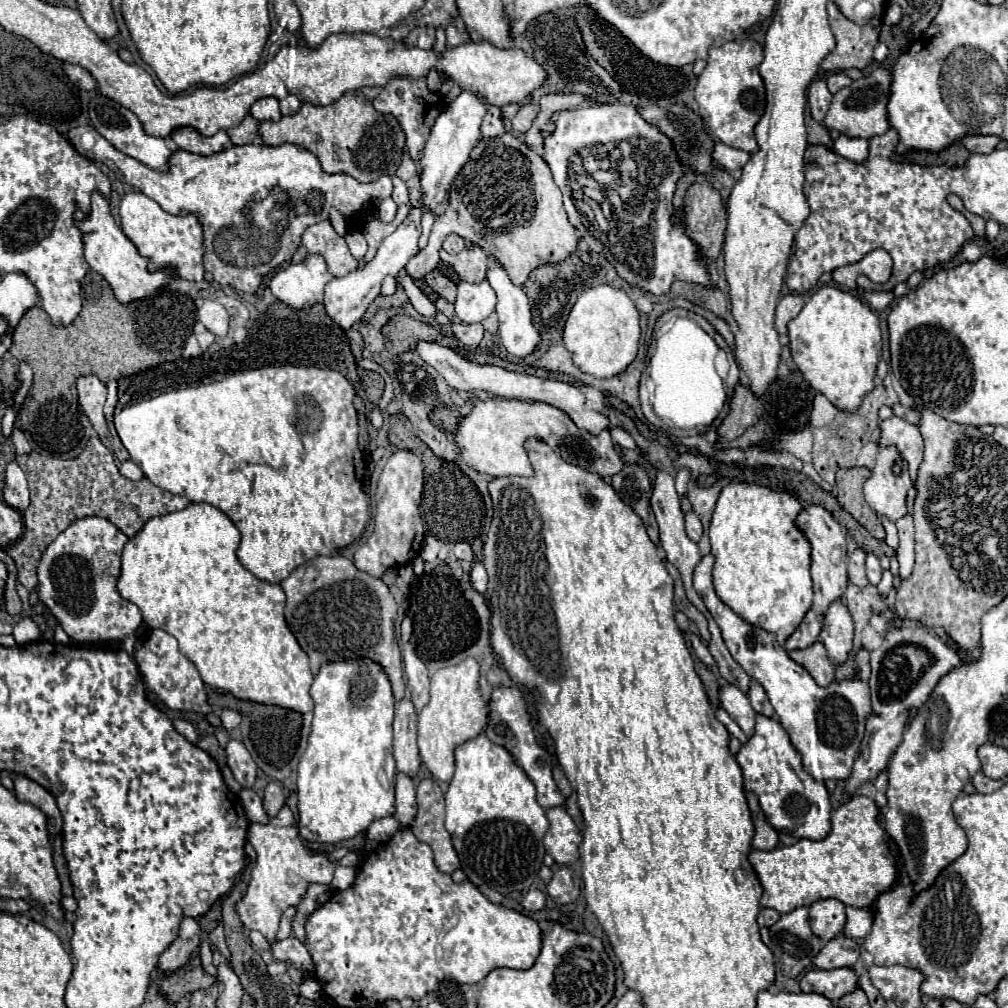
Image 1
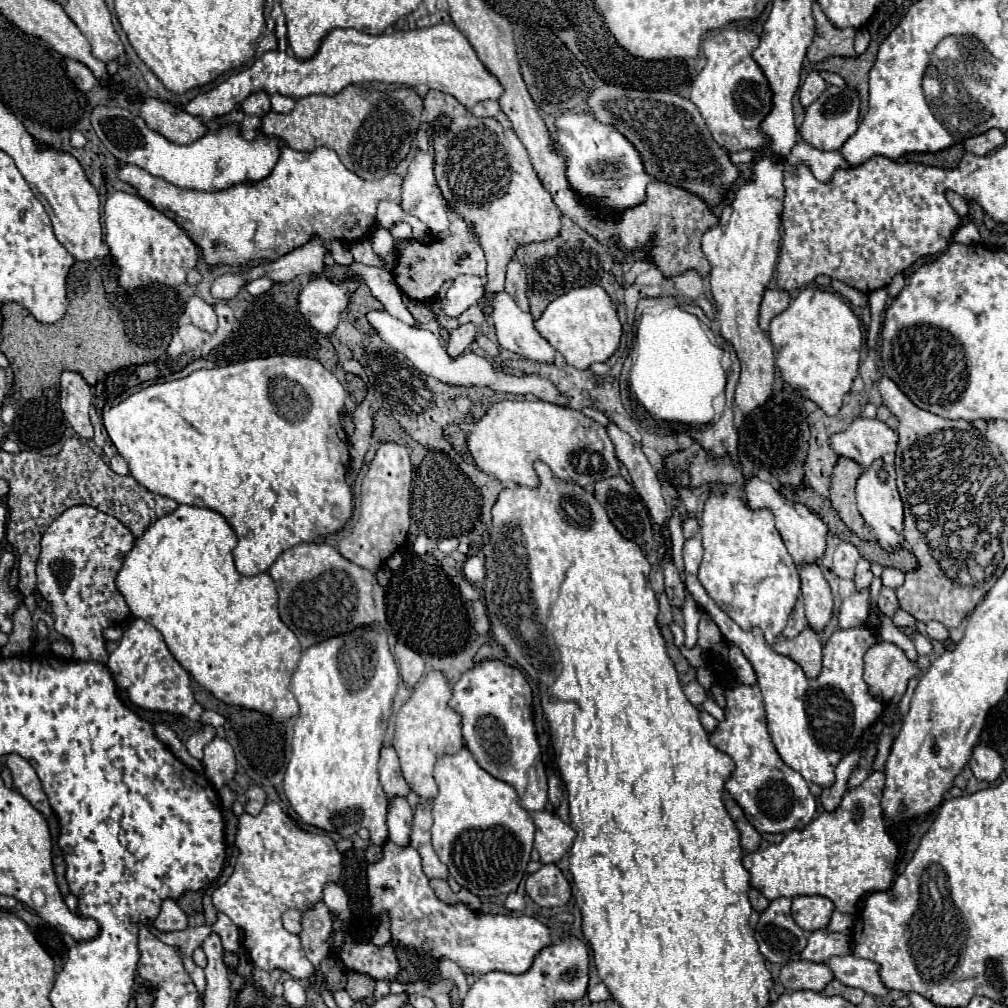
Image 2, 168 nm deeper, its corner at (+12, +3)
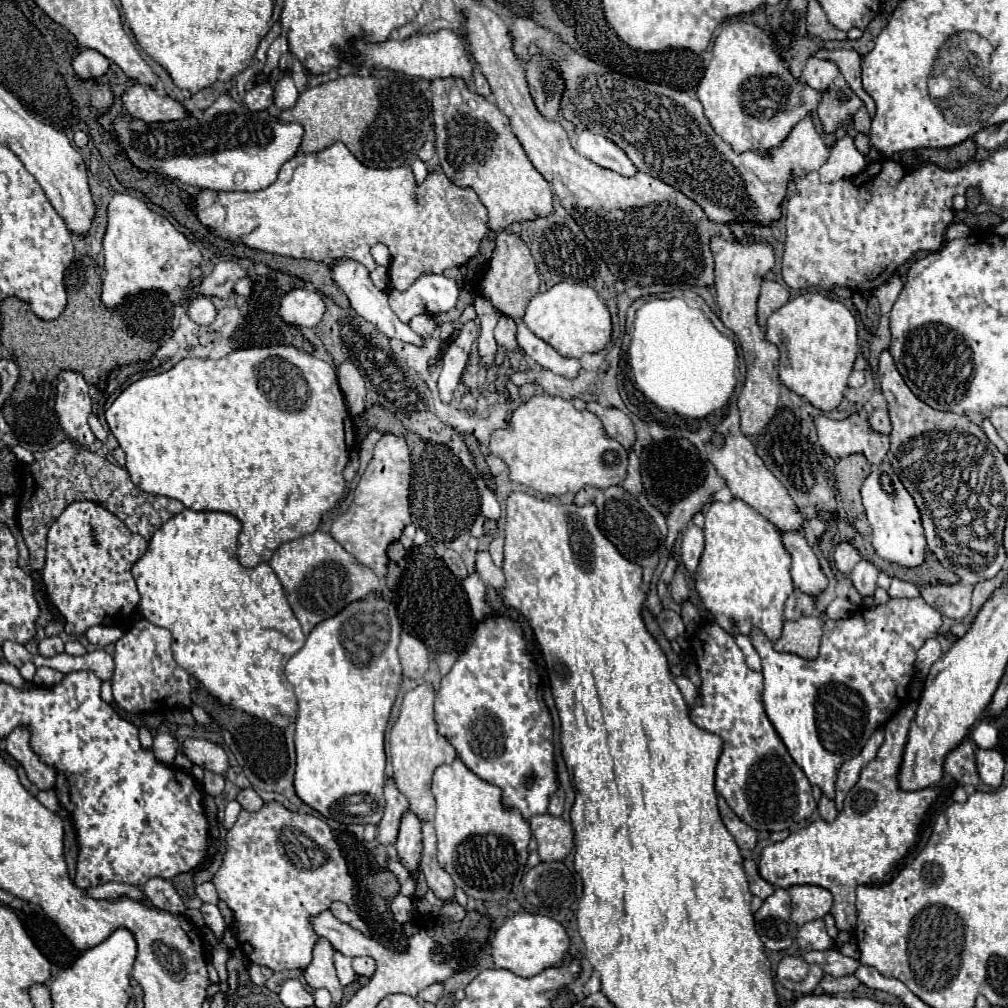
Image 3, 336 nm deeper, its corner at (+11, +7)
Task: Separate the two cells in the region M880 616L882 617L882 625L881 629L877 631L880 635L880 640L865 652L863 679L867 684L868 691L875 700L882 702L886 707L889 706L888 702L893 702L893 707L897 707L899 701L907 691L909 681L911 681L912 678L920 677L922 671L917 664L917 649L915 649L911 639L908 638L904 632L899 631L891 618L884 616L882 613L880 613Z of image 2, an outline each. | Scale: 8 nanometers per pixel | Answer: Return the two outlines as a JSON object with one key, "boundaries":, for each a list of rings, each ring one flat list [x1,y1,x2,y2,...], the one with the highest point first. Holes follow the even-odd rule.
{"boundaries":[[[880,613,880,616,882,617,882,625,881,629,877,631,880,635,880,639,897,644,897,646,907,654,907,658,916,660,918,657,917,649,915,649,911,639,908,638,904,632,899,631,891,618,884,616,882,613]],[[880,639,865,652,863,679,871,696,886,707,889,706,888,702,893,702,893,707,897,707,907,691,909,681,920,675,922,675,922,671,919,669,917,661,907,658,907,654,893,642]]]}

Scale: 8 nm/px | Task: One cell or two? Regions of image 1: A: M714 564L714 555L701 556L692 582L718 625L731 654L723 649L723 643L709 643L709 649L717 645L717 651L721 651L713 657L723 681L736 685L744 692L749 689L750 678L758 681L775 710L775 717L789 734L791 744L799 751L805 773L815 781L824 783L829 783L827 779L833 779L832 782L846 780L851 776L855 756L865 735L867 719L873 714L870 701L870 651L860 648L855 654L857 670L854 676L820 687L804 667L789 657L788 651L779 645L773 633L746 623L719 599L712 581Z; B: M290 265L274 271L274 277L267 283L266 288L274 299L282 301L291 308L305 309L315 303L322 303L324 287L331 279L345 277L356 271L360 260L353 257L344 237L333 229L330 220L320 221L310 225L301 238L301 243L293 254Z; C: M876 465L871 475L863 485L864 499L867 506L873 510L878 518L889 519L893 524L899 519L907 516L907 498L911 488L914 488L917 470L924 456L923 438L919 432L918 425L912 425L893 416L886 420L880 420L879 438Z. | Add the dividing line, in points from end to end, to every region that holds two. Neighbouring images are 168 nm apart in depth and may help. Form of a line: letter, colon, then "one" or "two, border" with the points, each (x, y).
A: two, border (731, 654), (740, 666), (750, 677)
B: two, border (291, 264), (303, 262), (311, 254), (320, 254), (324, 258), (327, 270), (334, 277)
C: two, border (880, 447), (892, 445), (907, 464), (909, 476), (913, 480)

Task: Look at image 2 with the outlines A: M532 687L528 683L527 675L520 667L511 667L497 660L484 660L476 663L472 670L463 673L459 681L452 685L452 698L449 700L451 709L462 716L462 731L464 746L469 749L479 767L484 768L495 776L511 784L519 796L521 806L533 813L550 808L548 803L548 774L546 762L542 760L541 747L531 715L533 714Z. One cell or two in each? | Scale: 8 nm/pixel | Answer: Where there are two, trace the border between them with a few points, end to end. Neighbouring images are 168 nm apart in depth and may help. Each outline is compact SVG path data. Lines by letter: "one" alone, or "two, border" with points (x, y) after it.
A: one

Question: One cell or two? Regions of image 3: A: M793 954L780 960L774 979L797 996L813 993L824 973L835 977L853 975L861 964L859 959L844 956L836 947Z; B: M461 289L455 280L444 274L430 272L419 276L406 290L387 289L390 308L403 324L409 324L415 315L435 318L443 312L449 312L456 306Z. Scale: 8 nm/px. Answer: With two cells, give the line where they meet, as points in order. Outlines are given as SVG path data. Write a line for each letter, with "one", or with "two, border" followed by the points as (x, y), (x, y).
A: two, border (800, 953), (804, 960), (809, 963), (815, 963), (824, 972)
B: one

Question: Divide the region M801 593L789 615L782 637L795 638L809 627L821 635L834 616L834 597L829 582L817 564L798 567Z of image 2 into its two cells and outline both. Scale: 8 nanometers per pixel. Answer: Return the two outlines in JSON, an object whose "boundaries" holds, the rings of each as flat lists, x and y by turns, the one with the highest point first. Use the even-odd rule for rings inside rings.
{"boundaries":[[[817,564,798,567,804,614,808,627,821,635,834,616,834,597,829,582]],[[802,596,798,597,796,604,789,615,789,619,783,630,782,637,795,638,799,633,803,632,808,627,807,619,804,614,804,602]]]}

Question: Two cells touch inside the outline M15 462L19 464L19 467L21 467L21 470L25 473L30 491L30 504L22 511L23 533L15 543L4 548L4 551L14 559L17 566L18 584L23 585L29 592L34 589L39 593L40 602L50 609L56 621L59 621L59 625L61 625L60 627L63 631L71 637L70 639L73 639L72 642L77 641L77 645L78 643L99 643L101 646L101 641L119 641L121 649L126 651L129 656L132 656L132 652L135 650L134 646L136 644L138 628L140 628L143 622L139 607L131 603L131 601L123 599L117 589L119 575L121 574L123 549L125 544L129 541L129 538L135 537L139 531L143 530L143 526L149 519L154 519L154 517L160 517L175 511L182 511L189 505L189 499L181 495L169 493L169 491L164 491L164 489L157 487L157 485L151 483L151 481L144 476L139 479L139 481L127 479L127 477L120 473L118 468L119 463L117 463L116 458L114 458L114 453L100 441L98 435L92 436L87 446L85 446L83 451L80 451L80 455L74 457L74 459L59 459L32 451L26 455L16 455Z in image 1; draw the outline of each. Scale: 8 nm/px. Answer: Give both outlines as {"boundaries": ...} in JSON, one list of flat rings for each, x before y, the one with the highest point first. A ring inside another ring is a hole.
{"boundaries":[[[98,435,92,436,74,459,59,459,32,451,26,455,16,455,15,462,28,481,30,504,22,511,24,530,21,537,4,551,15,561,18,584,29,592,38,588,37,569,43,552,73,520,86,516,107,518,132,538,143,530,149,519,182,511,189,505,189,499,164,491,147,477,143,476,139,481,127,479,120,473,114,453,100,441]],[[86,516,73,520,71,525,62,533,57,535,50,543,41,556,41,561,37,569,39,600,42,602,60,627,73,639,72,642,78,643,99,643,101,641,119,641,121,649,126,651,129,656,134,652,137,639,138,628,143,624,141,611,137,605,123,599,117,583,121,574,122,553,129,537,116,527,107,518,100,516]]]}

